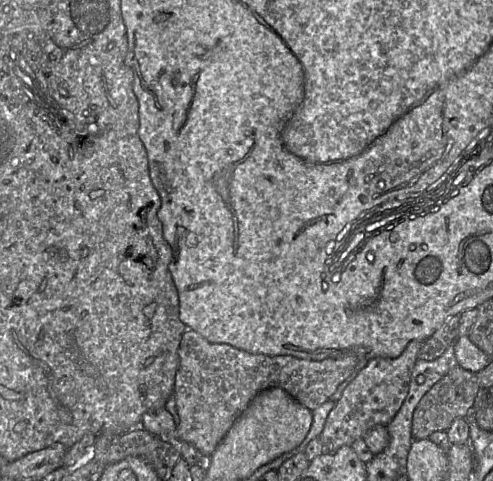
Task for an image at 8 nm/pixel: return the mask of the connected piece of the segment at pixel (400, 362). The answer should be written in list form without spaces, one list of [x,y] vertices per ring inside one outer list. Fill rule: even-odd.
[[[411,341],[397,358],[373,358],[346,387],[329,413],[319,436],[323,453],[334,453],[342,446],[351,446],[376,425],[386,426],[401,408],[409,390],[412,370],[418,360],[422,341]]]

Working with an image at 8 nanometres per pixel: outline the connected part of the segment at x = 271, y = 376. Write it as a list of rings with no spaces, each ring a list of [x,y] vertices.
[[[186,329],[182,336],[178,356],[174,396],[179,424],[175,436],[193,445],[205,458],[216,450],[236,419],[263,390],[281,388],[314,411],[329,400],[360,361],[355,356],[314,360],[253,354],[229,344],[209,342],[191,329]]]

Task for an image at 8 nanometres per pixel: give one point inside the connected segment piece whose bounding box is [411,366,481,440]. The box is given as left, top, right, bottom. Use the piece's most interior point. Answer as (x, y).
(452, 397)

